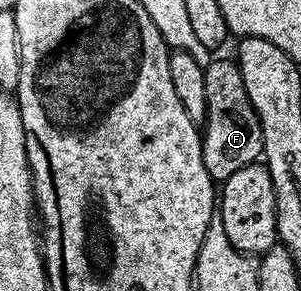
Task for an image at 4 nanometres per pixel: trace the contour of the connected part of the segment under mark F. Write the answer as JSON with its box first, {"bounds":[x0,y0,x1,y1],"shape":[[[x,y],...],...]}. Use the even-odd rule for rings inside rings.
{"bounds":[201,59,262,182],"shape":[[[234,59],[208,63],[203,73],[207,103],[207,118],[201,125],[203,161],[212,180],[222,182],[237,174],[241,166],[254,164],[262,157],[261,122],[257,110],[253,110],[253,102],[249,102],[249,94],[245,94],[245,78],[241,78],[241,70]]]}

